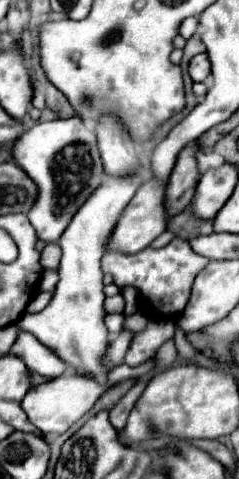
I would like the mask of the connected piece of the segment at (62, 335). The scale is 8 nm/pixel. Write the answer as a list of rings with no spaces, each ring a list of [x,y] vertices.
[[[112,176],[104,178],[104,184],[86,200],[84,208],[76,212],[58,244],[62,246],[62,262],[60,262],[60,282],[54,290],[52,302],[38,314],[24,314],[18,320],[18,326],[24,332],[32,332],[46,348],[58,354],[58,358],[74,368],[78,374],[90,376],[94,380],[106,376],[110,372],[108,366],[102,364],[108,350],[108,328],[104,324],[104,272],[100,260],[106,252],[108,238],[112,230],[128,206],[130,198],[140,188],[142,178],[136,180],[112,180]]]

